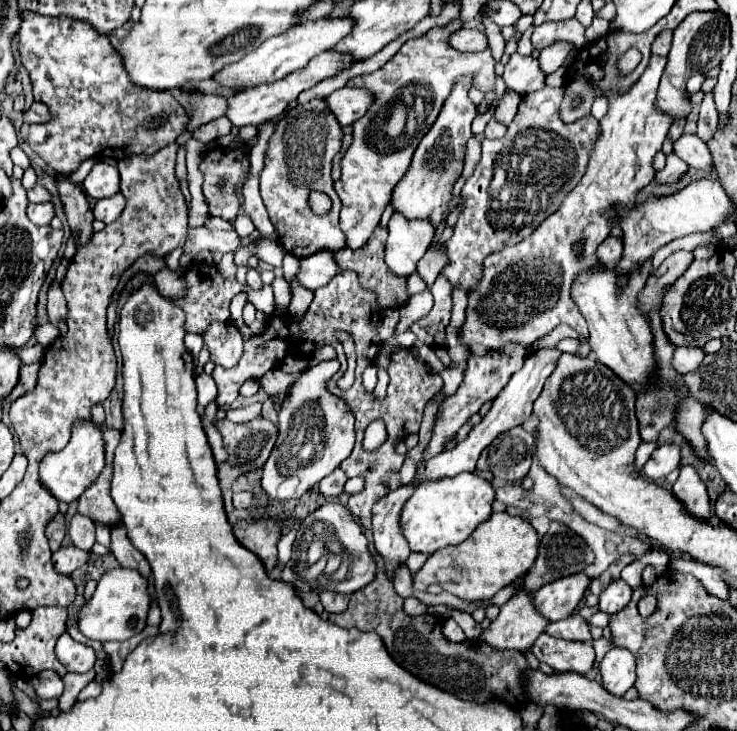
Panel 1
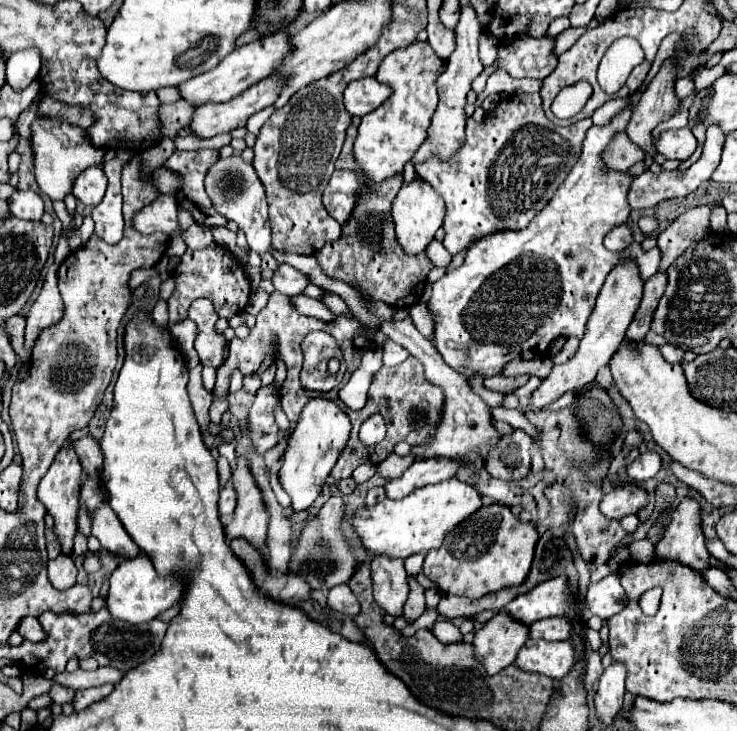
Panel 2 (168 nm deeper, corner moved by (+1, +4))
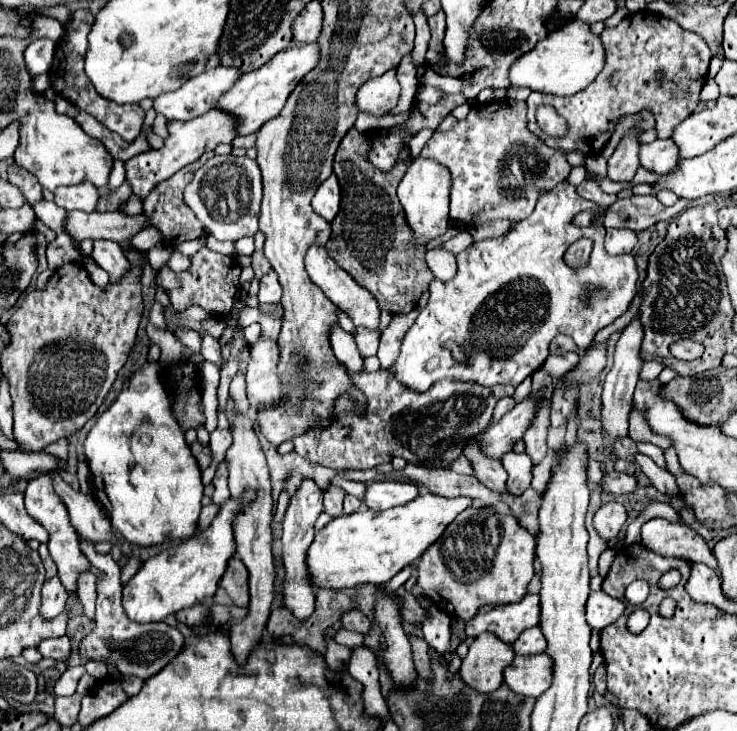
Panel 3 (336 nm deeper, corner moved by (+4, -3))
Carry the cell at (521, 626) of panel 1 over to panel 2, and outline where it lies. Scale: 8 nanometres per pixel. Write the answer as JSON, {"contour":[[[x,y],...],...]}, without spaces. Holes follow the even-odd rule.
{"contour":[[[500,611],[474,633],[474,657],[490,675],[496,675],[514,663],[516,653],[526,639],[528,627]]]}

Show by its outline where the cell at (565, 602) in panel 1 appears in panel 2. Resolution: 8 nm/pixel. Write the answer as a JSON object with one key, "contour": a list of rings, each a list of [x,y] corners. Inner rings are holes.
{"contour":[[[554,577],[546,583],[540,583],[532,591],[518,595],[514,601],[510,601],[502,611],[512,615],[512,619],[532,625],[538,619],[544,617],[556,617],[570,611],[570,595],[566,587],[566,577]]]}

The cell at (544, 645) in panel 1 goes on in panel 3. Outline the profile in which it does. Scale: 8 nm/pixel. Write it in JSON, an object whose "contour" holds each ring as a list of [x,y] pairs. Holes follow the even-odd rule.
{"contour":[[[547,654],[515,656],[505,670],[505,684],[523,696],[539,698],[553,680],[553,660]]]}

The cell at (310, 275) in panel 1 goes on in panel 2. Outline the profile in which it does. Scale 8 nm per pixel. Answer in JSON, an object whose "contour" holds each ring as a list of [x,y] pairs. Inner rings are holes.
{"contour":[[[278,265],[274,271],[274,277],[272,277],[272,283],[274,283],[276,291],[280,291],[282,295],[288,295],[288,297],[300,295],[310,285],[308,277],[290,265]]]}

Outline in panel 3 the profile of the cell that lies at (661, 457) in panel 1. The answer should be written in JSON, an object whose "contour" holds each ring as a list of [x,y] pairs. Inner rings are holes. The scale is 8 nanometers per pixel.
{"contour":[[[609,472],[603,478],[603,492],[609,494],[629,494],[637,488],[637,476],[635,474],[621,474],[621,472]]]}

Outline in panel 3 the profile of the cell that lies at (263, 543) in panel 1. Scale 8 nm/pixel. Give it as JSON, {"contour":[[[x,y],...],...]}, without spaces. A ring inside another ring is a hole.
{"contour":[[[237,556],[229,560],[221,584],[237,606],[249,606],[249,572]]]}

